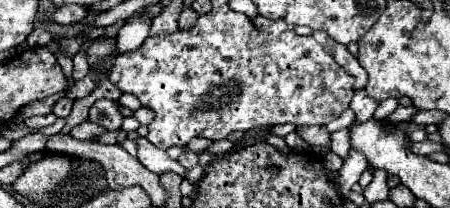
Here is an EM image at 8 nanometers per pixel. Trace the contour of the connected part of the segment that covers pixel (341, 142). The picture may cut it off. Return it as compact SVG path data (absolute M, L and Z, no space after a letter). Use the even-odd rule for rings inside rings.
M343 128L343 130L331 134L331 152L341 156L341 150L349 150L349 148L351 148L351 144L349 144L349 128Z

